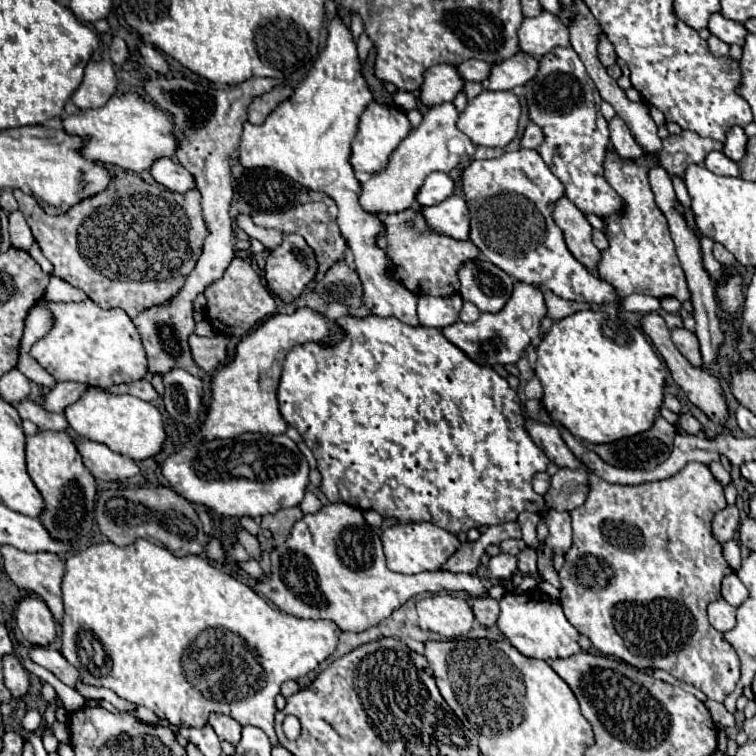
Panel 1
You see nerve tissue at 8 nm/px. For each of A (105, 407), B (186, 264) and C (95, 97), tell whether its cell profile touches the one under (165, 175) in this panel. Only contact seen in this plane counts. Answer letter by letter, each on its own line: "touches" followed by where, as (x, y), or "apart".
A: apart
B: touches (173, 190)
C: apart

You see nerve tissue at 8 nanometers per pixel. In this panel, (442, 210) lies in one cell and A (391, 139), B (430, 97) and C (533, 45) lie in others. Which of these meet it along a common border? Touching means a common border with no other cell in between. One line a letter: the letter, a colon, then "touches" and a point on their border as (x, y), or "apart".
A: apart
B: apart
C: apart

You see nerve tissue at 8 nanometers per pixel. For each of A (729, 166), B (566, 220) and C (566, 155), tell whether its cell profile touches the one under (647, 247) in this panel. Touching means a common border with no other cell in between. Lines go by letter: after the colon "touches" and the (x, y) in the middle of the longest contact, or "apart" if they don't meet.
A: touches (710, 152)
B: touches (597, 261)
C: touches (610, 186)

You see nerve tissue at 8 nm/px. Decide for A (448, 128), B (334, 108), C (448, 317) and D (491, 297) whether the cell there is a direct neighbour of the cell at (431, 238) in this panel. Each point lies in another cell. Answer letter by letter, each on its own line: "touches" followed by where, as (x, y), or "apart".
A: touches (399, 210)
B: touches (391, 261)
C: touches (438, 296)
D: touches (460, 268)

